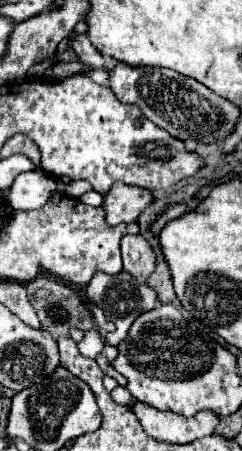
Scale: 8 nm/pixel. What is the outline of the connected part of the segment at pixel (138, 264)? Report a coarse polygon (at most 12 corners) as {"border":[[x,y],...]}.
{"border":[[139,233],[121,239],[123,269],[147,279],[153,249]]}

